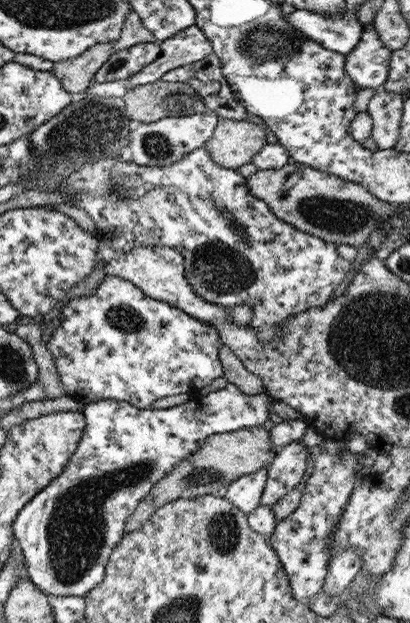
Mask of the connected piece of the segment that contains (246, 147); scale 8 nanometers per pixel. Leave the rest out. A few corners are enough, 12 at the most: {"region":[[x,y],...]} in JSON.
{"region":[[219,118],[205,143],[226,169],[249,164],[268,144],[262,127]]}

